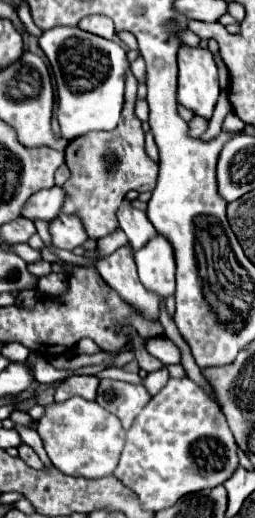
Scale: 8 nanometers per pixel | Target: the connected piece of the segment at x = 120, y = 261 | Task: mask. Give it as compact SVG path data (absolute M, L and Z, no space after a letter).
M35 220L34 221L36 231L43 240L45 246L49 248L52 252L54 252L59 259L65 262L71 262L71 264L80 264L86 265L91 264L94 265L97 270L99 270L99 274L101 274L101 278L129 304L129 306L135 306L135 310L139 310L139 314L143 314L143 318L155 318L155 320L159 320L159 298L155 296L155 294L151 294L151 292L147 292L145 290L145 286L139 282L139 278L137 278L137 270L135 270L135 262L133 262L133 258L131 258L131 252L129 252L129 248L127 246L123 246L123 248L119 248L119 250L115 250L111 256L107 256L107 258L103 258L103 260L93 261L84 256L74 255L71 251L62 250L54 247L51 244L51 235L49 233L49 222L44 220Z

